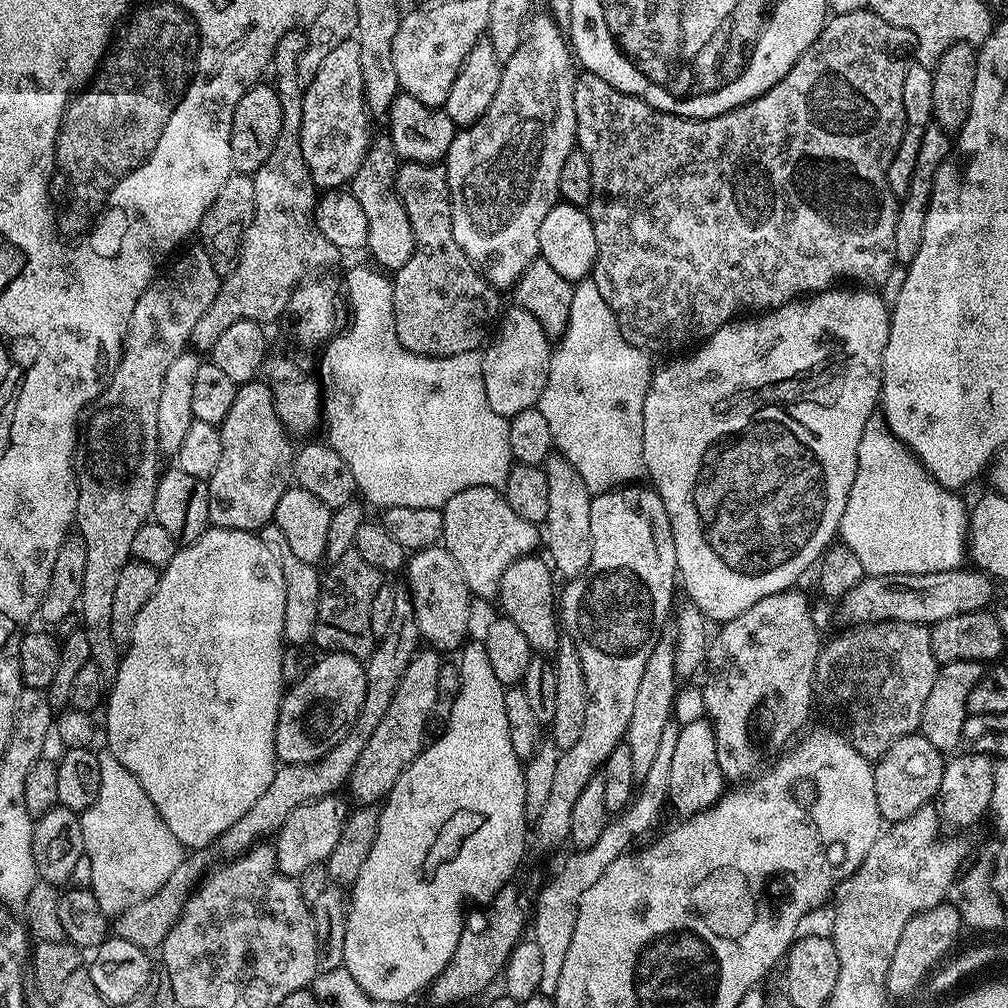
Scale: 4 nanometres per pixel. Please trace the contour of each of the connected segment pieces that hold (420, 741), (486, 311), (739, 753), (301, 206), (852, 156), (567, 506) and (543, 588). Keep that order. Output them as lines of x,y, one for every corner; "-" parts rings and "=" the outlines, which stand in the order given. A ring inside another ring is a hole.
428,646
421,647
416,653
416,657
406,666
406,674
402,674
402,682
398,682
398,690
394,690
394,699
386,709
386,714
382,717
382,722
378,722
378,727
374,729
374,734
370,734
370,742
366,742
366,750
358,754
358,762
354,762
354,770
348,775
347,787
352,788
352,796
360,806
372,806
383,801
389,790
398,782
400,775
414,762
414,758
420,755
425,747
426,729
428,718
432,715
432,707
436,701
436,686
438,684
438,670
442,663
441,653
=
440,162
401,163
396,169
396,193
402,206
406,206
406,218
410,218
416,239
410,262
391,277
398,342
419,356
453,356
477,351
489,339
488,327
492,323
493,327
501,315
501,293
466,258
462,246
454,239
447,167
=
796,591
770,594
762,598
762,602
754,602
746,614
738,614
738,618
723,621
719,625
720,633
707,645
708,677
704,680
704,708
708,711
705,712
706,719
714,730
718,766
722,766
725,781
744,782
755,777
761,767
759,764
767,756
775,757
793,739
791,736
807,722
812,712
816,663
822,639
807,598
=
293,30
282,34
278,38
278,46
272,55
270,76
274,81
274,87
278,98
282,102
282,134
278,134
278,142
274,142
274,150
270,150
270,158
262,162
262,166
252,176
254,182
254,218
244,230
244,241
240,244
240,257
236,260
234,270
220,281
220,289
210,302
210,310
198,318
198,322
192,331
191,347
197,353
211,353
214,342
234,322
253,320
261,326
268,326
271,320
276,320
280,315
288,312
288,303
292,293
300,287
301,283
315,277
323,268
328,268
335,262
338,249
316,229
316,201
318,189
314,178
310,178
310,170
306,166
306,158
302,158
302,142
300,131
302,130
302,102
304,94
298,78
298,58
302,58
302,50
308,45
308,33
304,30
=
869,7
859,8
853,12
837,12
825,23
822,34
818,34
818,38
804,51
802,58
798,58
798,62
794,62
791,70
777,84
770,86
770,90
766,90
766,94
762,94
734,110
726,110
726,114
718,114
714,118
702,118
701,120
695,120
689,116
675,116
669,112
658,110
646,102
642,102
642,98
634,98
630,94
622,94
622,90
614,90
614,86
610,86
610,82
602,82
602,78
598,78
598,74
581,71
577,75
574,82
576,142
578,147
590,158
590,174
594,174
592,200
588,203
586,209
588,217
591,218
594,226
594,242
596,243
596,261
592,267
590,278
598,286
598,294
602,294
602,298
606,298
606,306
610,306
610,310
614,310
616,321
622,330
622,338
626,338
626,342
630,342
630,346
641,348
642,351
649,354
655,354
655,352
680,354
707,340
722,325
737,319
741,314
760,314
765,310
780,308
797,298
803,298
813,292
825,291
833,287
837,282
855,282
860,286
881,286
881,284
886,282
886,276
894,265
892,251
894,250
894,226
896,225
896,209
898,207
898,198
890,190
888,167
890,162
894,162
894,154
904,137
902,85
906,78
908,65
913,59
915,46
916,39
914,34
910,34
910,30
906,30
902,26
894,26
890,22
886,22
886,18
878,18
878,14
874,14
=
553,454
542,465
546,474
546,486
550,486
550,499
546,518
542,525
542,544
548,553
551,567
564,578
582,576
588,569
592,553
590,538
590,502
593,493
589,492
582,474
578,474
576,464
566,457
=
536,554
523,556
506,566
500,579
498,601
504,611
501,613
507,620
514,622
518,630
522,630
533,653
552,654
562,639
562,630
558,625
558,584
552,581
554,572
549,561
544,558
539,560
538,557

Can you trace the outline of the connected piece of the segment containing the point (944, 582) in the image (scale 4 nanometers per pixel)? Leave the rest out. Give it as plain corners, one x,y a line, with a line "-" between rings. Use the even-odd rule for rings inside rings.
961,566
950,572
934,574
865,575
858,586
854,586
854,590
850,590
839,600
840,620
844,626
872,624
879,620
931,626
942,622
942,618
954,618
954,614
985,611
997,595
995,586
997,587
993,577
972,566

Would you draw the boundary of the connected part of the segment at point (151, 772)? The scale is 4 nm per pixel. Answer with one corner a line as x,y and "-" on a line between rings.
209,527
208,531
203,532
193,544
185,544
174,554
174,558
170,563
164,565
158,586
154,590
154,594
150,598
150,602
146,602
146,606
142,606
142,611
138,613
138,618
134,622
134,630
130,642
123,649
120,657
120,665
117,670
117,677
114,678
112,684
106,692
106,708
108,704
108,744
107,751
111,752
114,758
118,758
118,762
122,762
122,766
126,766
126,770
130,770
130,774
134,774
134,778
138,778
138,782
142,786
142,790
146,790
146,794
150,798
150,802
154,802
154,806
158,810
158,814
162,814
162,818
166,822
166,826
170,826
170,834
174,834
174,838
178,838
178,842
183,844
185,849
199,850
207,848
213,840
217,840
226,830
230,830
230,826
234,826
234,822
238,822
238,818
242,818
242,814
246,814
246,810
250,810
250,806
254,806
254,802
258,802
258,798
262,798
262,794
266,794
266,786
270,786
270,782
274,778
278,767
276,758
276,743
274,742
274,734
276,733
276,723
278,722
278,706
280,698
286,691
286,685
282,678
282,654
286,647
284,639
284,619
286,618
286,582
282,582
282,566
278,566
278,556
274,555
268,548
267,539
261,538
256,532
243,532
242,530
234,530
233,528
217,528

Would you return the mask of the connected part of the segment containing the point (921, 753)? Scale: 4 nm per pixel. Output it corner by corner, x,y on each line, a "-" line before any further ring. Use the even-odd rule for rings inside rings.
919,734
898,738
875,761
874,798
878,798
878,810
885,821
895,822
913,816
920,808
929,807
939,797
942,774
946,763
945,753
940,752

